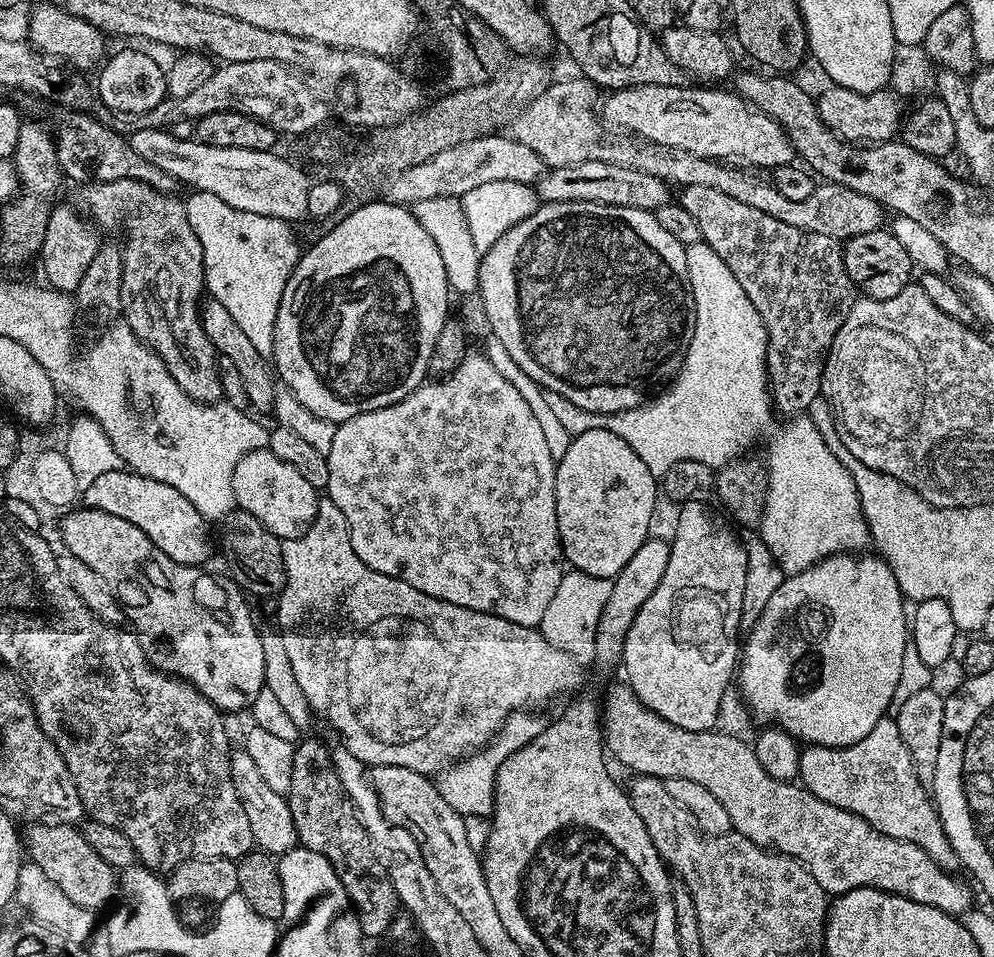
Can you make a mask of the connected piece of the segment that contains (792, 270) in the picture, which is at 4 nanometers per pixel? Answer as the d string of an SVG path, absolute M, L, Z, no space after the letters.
M685 184L679 189L679 192L678 203L684 207L686 214L690 214L690 218L694 218L694 222L700 231L701 241L708 244L710 250L714 250L714 254L718 254L718 258L722 258L722 262L726 262L726 266L730 266L730 270L738 278L742 290L746 290L745 297L750 298L753 311L757 312L762 318L766 334L768 335L768 386L771 399L774 401L775 411L777 413L785 412L783 415L788 418L803 413L821 395L824 358L828 354L828 347L832 345L834 334L838 334L838 330L842 326L842 322L846 318L846 314L849 308L851 308L854 299L854 285L851 278L847 276L843 266L841 245L826 234L803 232L798 230L798 226L786 226L786 222L778 222L778 218L770 218L770 214L762 214L762 210L754 210L754 206L746 206L743 202L738 202L718 190L710 190L710 186L690 186Z

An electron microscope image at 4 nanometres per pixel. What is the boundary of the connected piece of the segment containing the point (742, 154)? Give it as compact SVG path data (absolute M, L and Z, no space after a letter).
M680 84L672 86L634 86L633 88L617 88L609 91L608 96L604 100L604 116L602 112L602 120L605 125L620 128L616 130L623 130L625 133L631 134L633 137L641 140L648 140L651 144L661 144L667 148L677 148L683 152L689 152L695 156L701 156L707 160L718 160L721 162L727 162L732 166L747 166L752 170L761 170L760 168L767 168L767 170L773 170L784 165L791 165L794 160L794 149L792 143L788 141L788 134L784 131L783 126L778 123L774 118L770 118L764 112L757 112L751 104L742 99L741 96L736 95L735 91L728 90L728 92L722 92L718 86L696 86L700 88L684 88Z

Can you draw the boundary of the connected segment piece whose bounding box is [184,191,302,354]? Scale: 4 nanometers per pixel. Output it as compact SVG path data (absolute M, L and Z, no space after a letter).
M193 191L189 196L192 197L186 200L184 209L202 248L203 287L208 288L207 295L226 306L260 353L271 353L282 290L286 290L286 282L302 255L292 233L293 225L287 220L234 210L214 194Z

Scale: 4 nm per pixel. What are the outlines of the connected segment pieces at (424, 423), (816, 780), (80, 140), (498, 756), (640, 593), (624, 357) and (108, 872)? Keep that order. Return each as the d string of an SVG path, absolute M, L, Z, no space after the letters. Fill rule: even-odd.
M469 354L447 376L432 383L436 384L420 384L397 404L363 412L336 424L334 442L326 454L330 466L327 499L332 500L338 510L342 510L346 526L350 530L354 554L358 554L358 558L362 558L362 562L366 562L370 570L392 576L395 580L414 586L414 590L422 590L422 594L430 594L456 606L466 606L479 612L492 612L498 618L506 618L511 624L536 628L542 622L542 614L546 614L546 606L550 606L554 590L558 590L558 582L565 574L565 569L560 568L562 553L558 534L558 510L554 498L557 457L554 452L552 456L548 436L544 433L539 418L532 413L527 398L486 357Z
M885 718L880 720L858 742L841 748L827 748L817 744L805 747L800 753L800 774L799 783L813 792L822 802L830 802L842 810L854 813L862 818L874 830L886 834L890 838L905 840L911 844L917 844L930 858L946 871L953 874L961 871L962 865L960 856L954 850L952 840L948 836L948 828L945 821L940 819L940 813L934 803L933 797L928 797L925 781L918 778L914 762L910 758L910 750L906 750L906 742L898 734L898 726L895 719Z
M72 110L69 113L54 128L60 171L67 179L69 176L72 180L84 180L83 182L110 182L118 178L130 178L134 182L149 184L159 192L172 194L177 191L175 188L178 188L178 181L174 177L166 174L166 170L158 170L158 166L150 166L150 162L139 156L128 145L127 139L121 138L113 128L107 128L83 111Z
M535 711L512 712L504 720L504 725L497 730L495 736L483 748L465 756L462 760L455 761L439 773L438 787L442 798L446 798L446 803L458 815L465 818L491 817L492 807L496 805L496 775L502 762L506 762L506 758L510 758L510 754L522 750L522 746L534 742L534 738L538 738L538 734L542 734L545 723L545 717L540 717L540 714Z
M649 538L638 546L634 558L622 566L622 570L612 580L610 598L606 598L606 606L602 610L602 618L598 618L596 631L596 658L595 663L616 664L621 663L624 655L624 639L646 598L658 590L658 582L662 582L662 574L666 574L666 566L670 562L671 543L667 539L656 540Z
M581 200L554 202L553 204L544 202L539 205L536 212L502 234L490 246L488 252L479 257L479 266L478 297L480 296L484 316L488 319L488 324L492 327L497 342L508 351L509 358L534 383L541 384L541 389L562 394L562 398L570 398L570 402L574 402L575 407L582 406L582 410L587 412L605 414L639 408L645 403L646 398L651 397L661 386L667 385L684 365L686 353L683 347L688 345L688 336L692 333L693 325L696 324L696 307L686 264L686 245L678 242L678 238L674 238L674 234L669 234L663 226L658 226L658 220L653 211L647 212L626 206L606 206L598 202L582 202ZM522 242L524 242L524 342L520 338L520 326L516 320L516 306L514 306L516 296L514 296L514 274L512 274L514 258Z
M32 822L26 832L26 856L31 863L42 866L43 872L54 882L54 886L61 888L64 893L70 894L74 902L78 902L83 908L99 910L103 904L108 904L112 900L112 895L118 892L118 872L111 868L106 862L102 862L102 857L98 855L98 850L86 842L83 831L79 827L71 824L58 824L55 822Z

